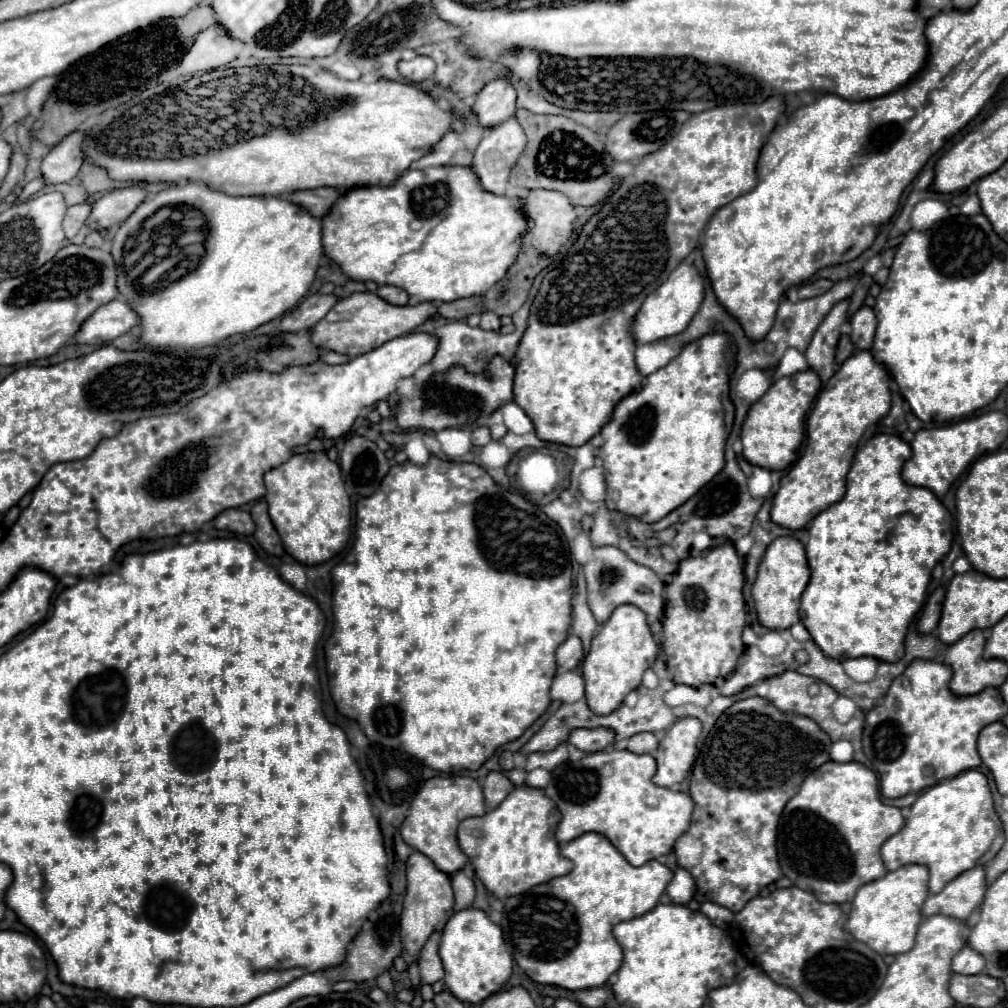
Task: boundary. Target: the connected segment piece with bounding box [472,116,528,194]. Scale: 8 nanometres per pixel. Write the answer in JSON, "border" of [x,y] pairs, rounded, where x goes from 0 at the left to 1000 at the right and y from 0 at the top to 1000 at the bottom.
{"border":[[[512,115],[504,117],[500,123],[494,123],[492,127],[484,129],[484,133],[474,143],[474,147],[470,151],[470,161],[468,161],[468,167],[474,173],[474,177],[480,183],[480,187],[484,187],[486,190],[492,190],[492,192],[500,192],[502,190],[504,175],[506,175],[512,159],[516,157],[516,153],[522,149],[522,143],[524,143],[522,131],[516,125]]]}

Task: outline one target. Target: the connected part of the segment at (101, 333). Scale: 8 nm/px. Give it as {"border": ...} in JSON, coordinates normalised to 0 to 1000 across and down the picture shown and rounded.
{"border":[[[111,298],[109,302],[99,304],[85,319],[83,325],[75,331],[75,339],[103,343],[113,335],[127,331],[139,323],[139,313],[123,298]]]}

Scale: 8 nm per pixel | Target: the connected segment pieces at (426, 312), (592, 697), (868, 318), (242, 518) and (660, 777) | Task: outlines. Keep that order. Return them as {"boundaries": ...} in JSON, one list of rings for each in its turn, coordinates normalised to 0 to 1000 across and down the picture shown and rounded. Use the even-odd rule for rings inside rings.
{"boundaries":[[[[353,290],[345,296],[339,296],[321,317],[317,317],[310,325],[310,337],[317,341],[321,347],[331,347],[337,351],[343,351],[347,355],[359,353],[371,345],[377,345],[379,341],[401,333],[427,317],[435,312],[435,306],[431,300],[417,300],[413,304],[391,304],[369,290]]],[[[619,599],[607,607],[605,615],[587,633],[587,641],[577,657],[577,671],[581,677],[583,702],[595,710],[609,706],[623,687],[631,685],[637,669],[649,659],[653,641],[647,633],[639,607],[627,599]]],[[[855,304],[843,317],[845,321],[845,339],[849,341],[851,347],[861,347],[865,343],[867,337],[867,329],[869,329],[869,313],[865,310],[865,306]]],[[[236,504],[222,506],[218,512],[214,512],[214,516],[210,516],[210,520],[214,526],[226,526],[230,530],[240,530],[240,532],[248,532],[252,528],[252,518],[248,510]]],[[[677,712],[661,724],[655,740],[647,748],[653,758],[653,764],[647,772],[651,780],[665,782],[683,770],[690,752],[690,736],[694,726],[696,718],[690,712]]]]}

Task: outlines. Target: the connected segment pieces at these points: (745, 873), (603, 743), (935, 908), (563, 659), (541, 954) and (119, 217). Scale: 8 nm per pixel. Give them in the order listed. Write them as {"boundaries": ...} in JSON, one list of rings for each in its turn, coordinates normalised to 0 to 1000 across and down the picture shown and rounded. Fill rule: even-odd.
{"boundaries":[[[[740,692],[740,694],[734,694],[730,698],[726,698],[710,716],[710,720],[704,724],[702,732],[698,734],[698,740],[694,744],[694,750],[688,758],[688,764],[687,764],[687,770],[685,770],[685,790],[688,794],[688,806],[687,806],[687,815],[685,815],[685,821],[671,833],[669,837],[669,845],[671,845],[671,851],[673,851],[673,859],[677,859],[679,863],[683,863],[687,867],[687,871],[690,873],[690,889],[688,893],[692,895],[710,895],[726,905],[734,905],[734,901],[738,901],[738,897],[742,893],[746,893],[748,889],[752,889],[752,885],[770,875],[774,869],[776,869],[776,863],[774,863],[774,857],[772,857],[772,845],[770,845],[770,821],[772,821],[772,813],[774,813],[774,808],[780,800],[780,796],[792,786],[794,778],[798,776],[800,772],[800,762],[802,760],[802,768],[808,766],[812,760],[815,760],[817,756],[823,754],[823,738],[825,734],[821,732],[821,728],[817,728],[817,724],[804,712],[798,712],[798,710],[790,710],[790,708],[778,708],[774,706],[768,698],[764,698],[762,694],[758,692]]],[[[573,722],[563,734],[577,746],[595,746],[609,738],[611,726],[607,722]]],[[[964,861],[940,875],[935,885],[923,887],[915,897],[915,909],[921,911],[927,907],[937,907],[948,913],[958,913],[974,897],[976,885],[976,861]]],[[[563,631],[552,645],[554,667],[562,667],[562,665],[573,663],[577,653],[579,653],[579,645],[577,645],[575,633],[573,631]]],[[[583,825],[573,829],[571,833],[558,839],[556,847],[567,853],[569,863],[562,869],[546,873],[544,877],[536,877],[528,881],[528,893],[522,887],[508,889],[502,893],[500,905],[504,911],[502,935],[504,940],[514,954],[514,958],[536,976],[548,976],[563,982],[583,982],[593,980],[603,974],[603,970],[615,960],[617,956],[617,940],[607,929],[607,921],[613,915],[633,911],[645,905],[651,897],[663,873],[667,873],[667,865],[655,857],[653,853],[645,853],[637,859],[627,859],[609,839],[607,835],[591,825]]],[[[139,185],[111,188],[91,202],[87,222],[95,228],[103,228],[113,222],[119,222],[145,198],[145,194],[147,190]]]]}

